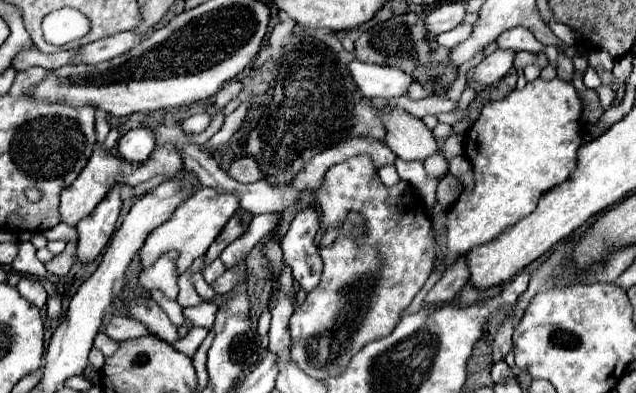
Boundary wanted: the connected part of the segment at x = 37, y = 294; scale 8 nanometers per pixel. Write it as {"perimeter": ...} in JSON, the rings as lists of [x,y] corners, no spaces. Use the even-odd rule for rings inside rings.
{"perimeter":[[[23,277],[23,279],[19,281],[17,289],[19,289],[19,293],[21,293],[27,301],[31,301],[35,307],[39,307],[41,311],[45,309],[45,305],[47,305],[47,291],[43,289],[43,285],[41,285],[37,279],[33,279],[33,277]]]}

